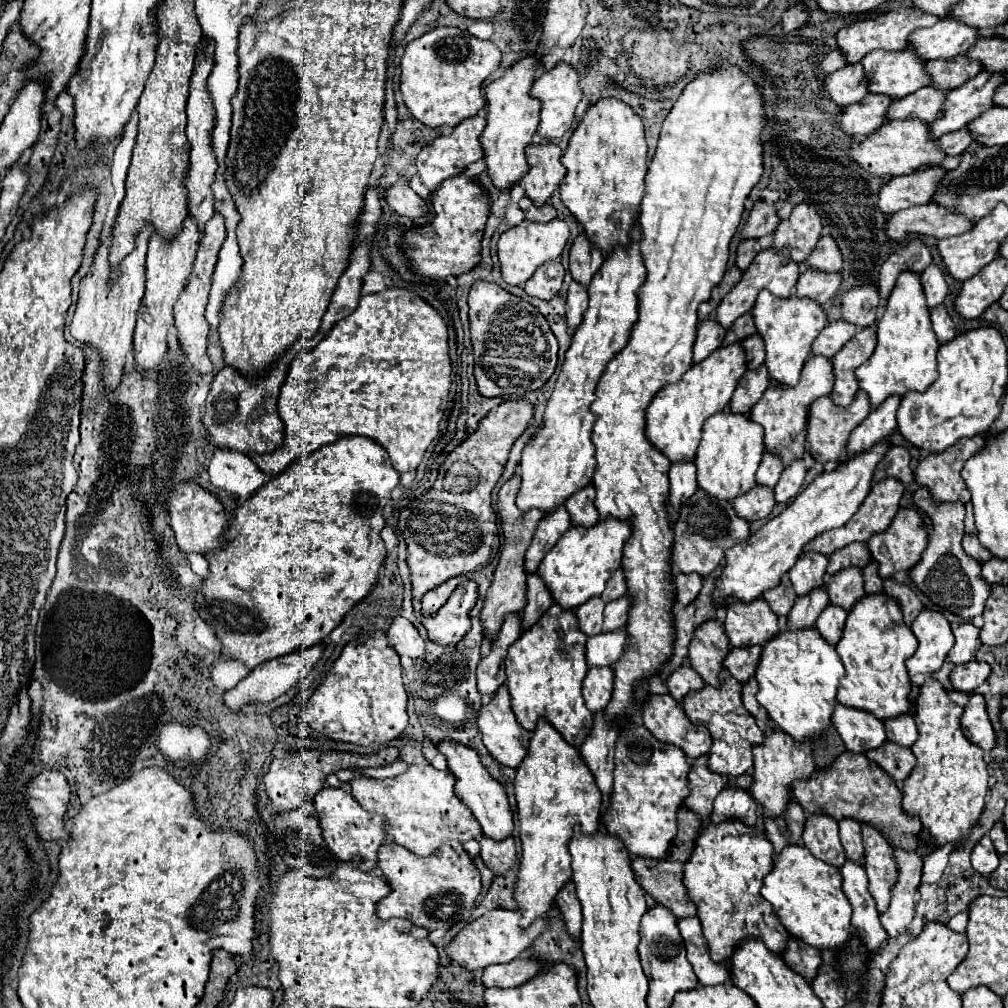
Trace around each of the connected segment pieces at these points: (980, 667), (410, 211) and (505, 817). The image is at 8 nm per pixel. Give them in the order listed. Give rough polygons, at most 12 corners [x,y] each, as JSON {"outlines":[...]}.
{"outlines":[[[983,661],[955,665],[953,689],[971,693],[991,673]],[[409,187],[385,189],[387,203],[403,217],[429,215],[427,203]],[[457,741],[437,743],[489,839],[513,835],[503,785],[479,753]]]}

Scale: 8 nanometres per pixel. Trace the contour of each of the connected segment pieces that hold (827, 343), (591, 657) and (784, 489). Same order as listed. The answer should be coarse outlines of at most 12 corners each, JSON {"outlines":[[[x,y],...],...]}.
{"outlines":[[[845,319],[829,323],[813,353],[831,359],[857,327]],[[627,627],[587,639],[587,665],[613,665],[627,647]],[[797,459],[775,485],[777,501],[791,501],[803,485],[807,467]]]}

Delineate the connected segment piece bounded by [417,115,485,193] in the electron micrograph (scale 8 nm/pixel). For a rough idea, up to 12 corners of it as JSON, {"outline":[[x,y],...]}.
{"outline":[[465,119],[421,149],[417,173],[431,193],[483,157],[485,119]]}

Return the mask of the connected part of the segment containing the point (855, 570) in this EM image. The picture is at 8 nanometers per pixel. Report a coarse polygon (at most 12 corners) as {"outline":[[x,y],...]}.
{"outline":[[861,569],[829,579],[831,603],[849,611],[865,595]]}

